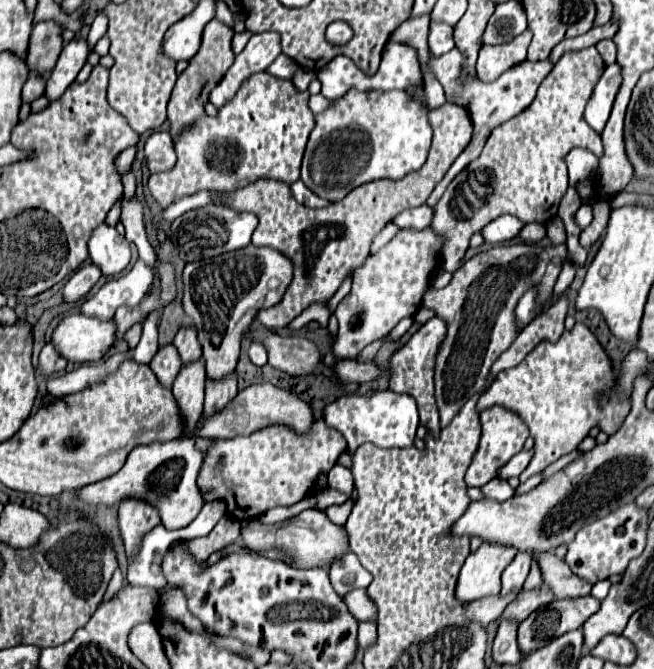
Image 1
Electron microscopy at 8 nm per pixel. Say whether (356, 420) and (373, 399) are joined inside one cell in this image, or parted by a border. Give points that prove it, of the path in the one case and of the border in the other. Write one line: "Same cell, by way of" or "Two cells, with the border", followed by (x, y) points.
Same cell, by way of (373, 414)

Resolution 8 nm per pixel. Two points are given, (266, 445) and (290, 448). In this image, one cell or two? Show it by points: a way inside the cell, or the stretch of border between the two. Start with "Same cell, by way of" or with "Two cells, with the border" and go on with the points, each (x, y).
Same cell, by way of (268, 449)

